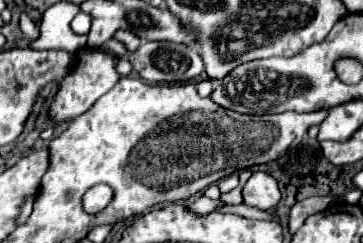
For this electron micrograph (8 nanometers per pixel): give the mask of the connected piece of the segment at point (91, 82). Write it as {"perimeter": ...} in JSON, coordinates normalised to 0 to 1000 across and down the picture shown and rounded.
{"perimeter":[[[267,202],[218,210],[201,292],[168,333],[163,374],[157,374],[152,407],[146,407],[146,432],[140,432],[140,457],[135,457],[140,490],[152,506],[174,506],[185,490],[207,490],[212,473],[234,465],[278,391],[289,391],[328,325],[333,317],[317,292],[317,235],[311,226],[267,210]]]}

